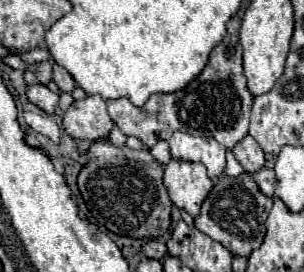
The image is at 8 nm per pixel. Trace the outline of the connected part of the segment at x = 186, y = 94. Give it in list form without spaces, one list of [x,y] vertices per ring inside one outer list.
[[[231,17],[227,23],[227,35],[211,51],[209,63],[197,77],[201,85],[187,85],[175,93],[151,95],[143,107],[131,105],[127,99],[107,103],[107,111],[115,125],[125,135],[139,137],[145,147],[153,147],[159,139],[169,139],[173,131],[185,131],[191,135],[213,137],[225,149],[233,149],[249,129],[253,97],[247,91],[247,79],[241,67],[241,43],[239,43],[239,17]]]

